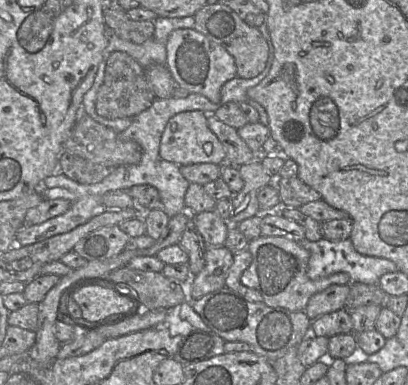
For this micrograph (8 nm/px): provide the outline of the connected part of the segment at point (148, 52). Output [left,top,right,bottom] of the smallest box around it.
[102,25,166,69]

